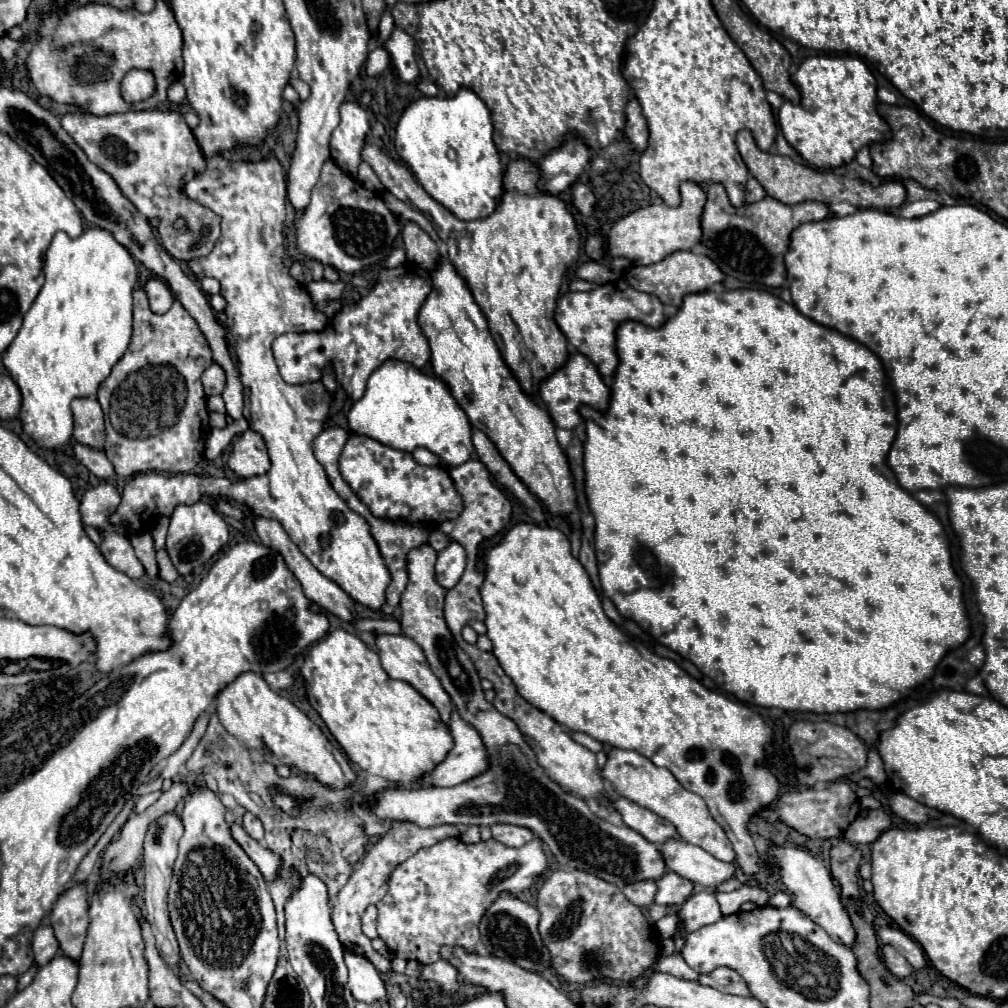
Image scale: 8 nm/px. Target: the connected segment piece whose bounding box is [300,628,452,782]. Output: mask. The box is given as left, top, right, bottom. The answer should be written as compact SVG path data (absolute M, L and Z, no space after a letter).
M338 628L312 644L304 654L300 676L306 682L308 702L322 716L346 756L370 774L382 776L390 782L414 782L418 776L440 764L452 748L450 730L440 722L438 710L410 684L392 680L384 672L378 654L370 650L356 634Z

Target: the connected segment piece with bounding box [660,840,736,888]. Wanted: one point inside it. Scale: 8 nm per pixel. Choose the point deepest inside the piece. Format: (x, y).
(690, 861)

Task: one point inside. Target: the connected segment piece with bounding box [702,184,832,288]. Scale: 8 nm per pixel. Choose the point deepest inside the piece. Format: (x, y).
(749, 243)

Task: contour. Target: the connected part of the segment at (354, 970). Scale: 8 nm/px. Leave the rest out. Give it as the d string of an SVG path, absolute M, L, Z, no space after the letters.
M346 952L344 960L346 960L348 972L350 972L348 986L356 1000L372 1004L386 996L384 982L370 960L366 960L364 956L356 956L352 952Z

